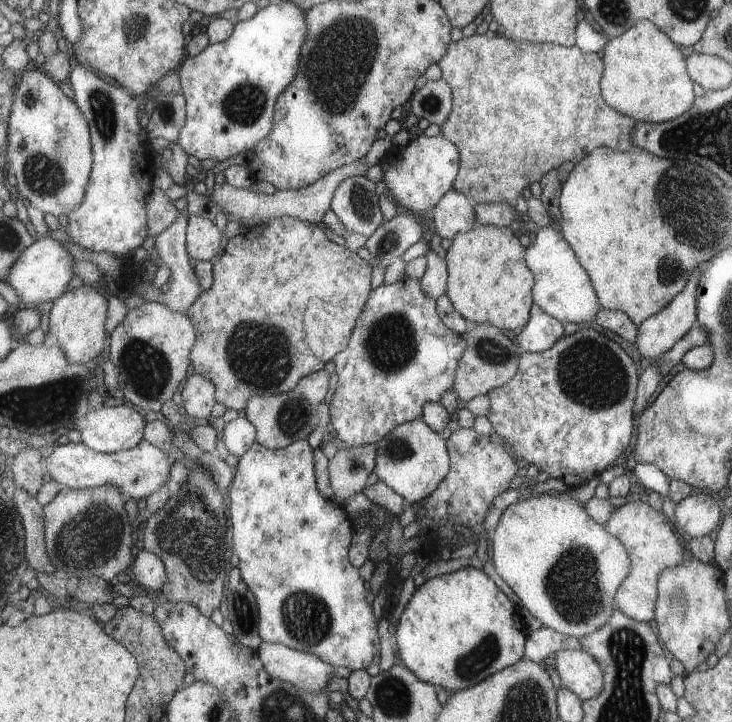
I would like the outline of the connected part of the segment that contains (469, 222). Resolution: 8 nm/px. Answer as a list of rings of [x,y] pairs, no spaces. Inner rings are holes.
[[[449,189],[431,209],[434,230],[445,240],[467,232],[477,224],[475,206],[461,192]]]

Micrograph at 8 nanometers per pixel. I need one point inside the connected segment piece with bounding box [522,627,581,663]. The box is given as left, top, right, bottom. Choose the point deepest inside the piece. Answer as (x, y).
(540, 643)

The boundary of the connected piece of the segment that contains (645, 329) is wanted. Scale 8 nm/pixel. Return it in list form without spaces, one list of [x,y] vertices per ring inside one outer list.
[[[703,266],[693,268],[693,274],[689,276],[686,287],[676,298],[665,307],[663,311],[657,312],[655,316],[648,316],[643,323],[636,327],[635,344],[640,356],[645,359],[657,359],[663,352],[667,352],[679,339],[683,339],[696,322],[696,296],[699,294],[697,285]]]

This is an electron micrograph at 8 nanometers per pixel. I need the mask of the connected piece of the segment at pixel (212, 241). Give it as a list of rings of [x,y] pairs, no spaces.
[[[189,215],[186,220],[185,246],[189,258],[209,261],[219,248],[219,230],[213,222],[201,216]]]

